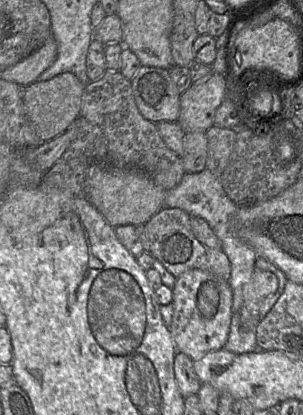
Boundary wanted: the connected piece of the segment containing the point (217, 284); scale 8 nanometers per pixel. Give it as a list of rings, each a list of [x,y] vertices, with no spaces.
[[[190,269],[176,279],[172,291],[174,310],[170,333],[176,349],[195,361],[211,351],[224,348],[228,339],[233,314],[233,293],[229,282],[209,271]]]

